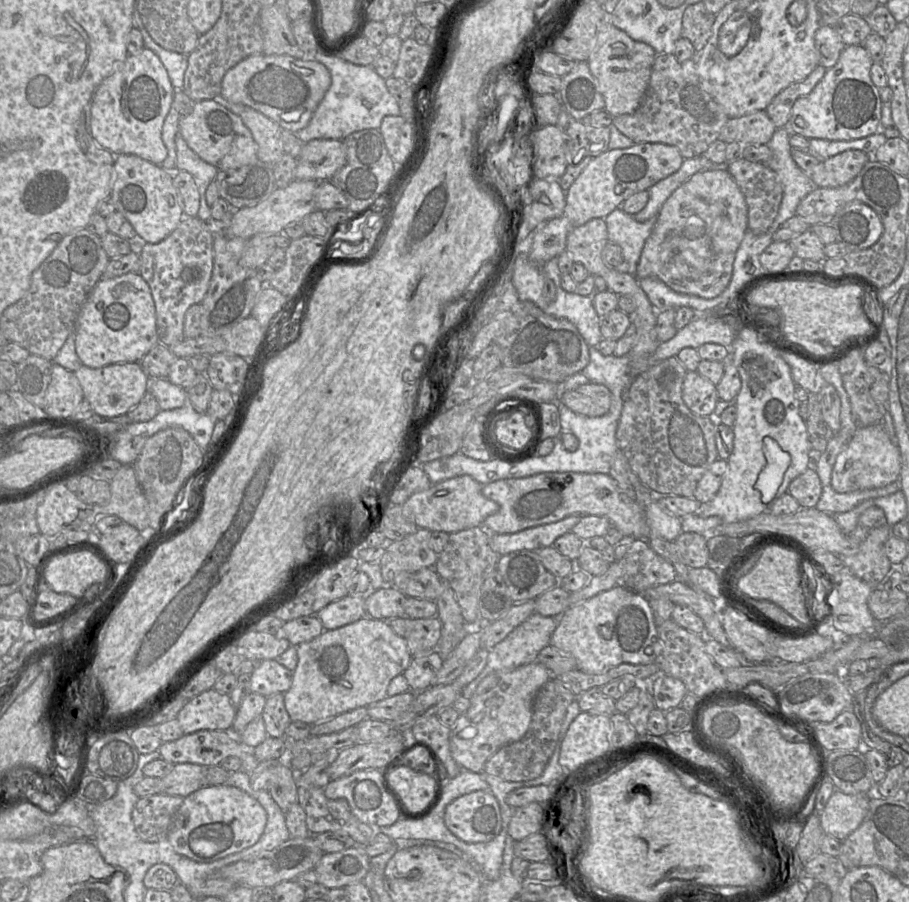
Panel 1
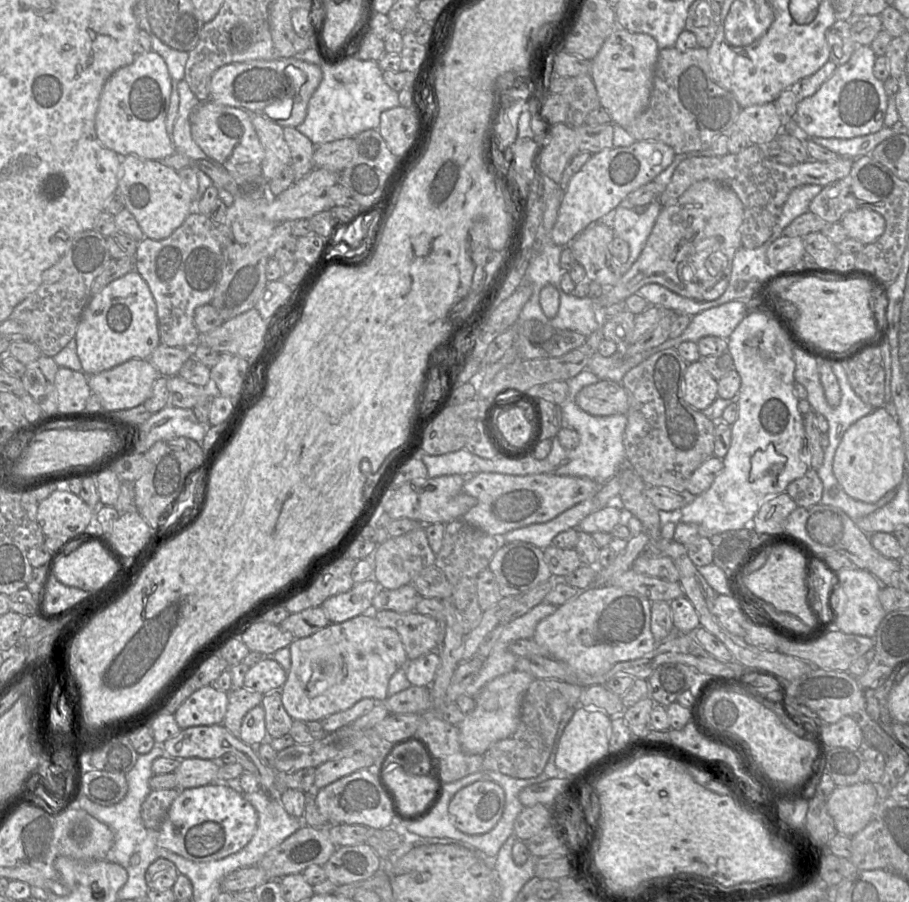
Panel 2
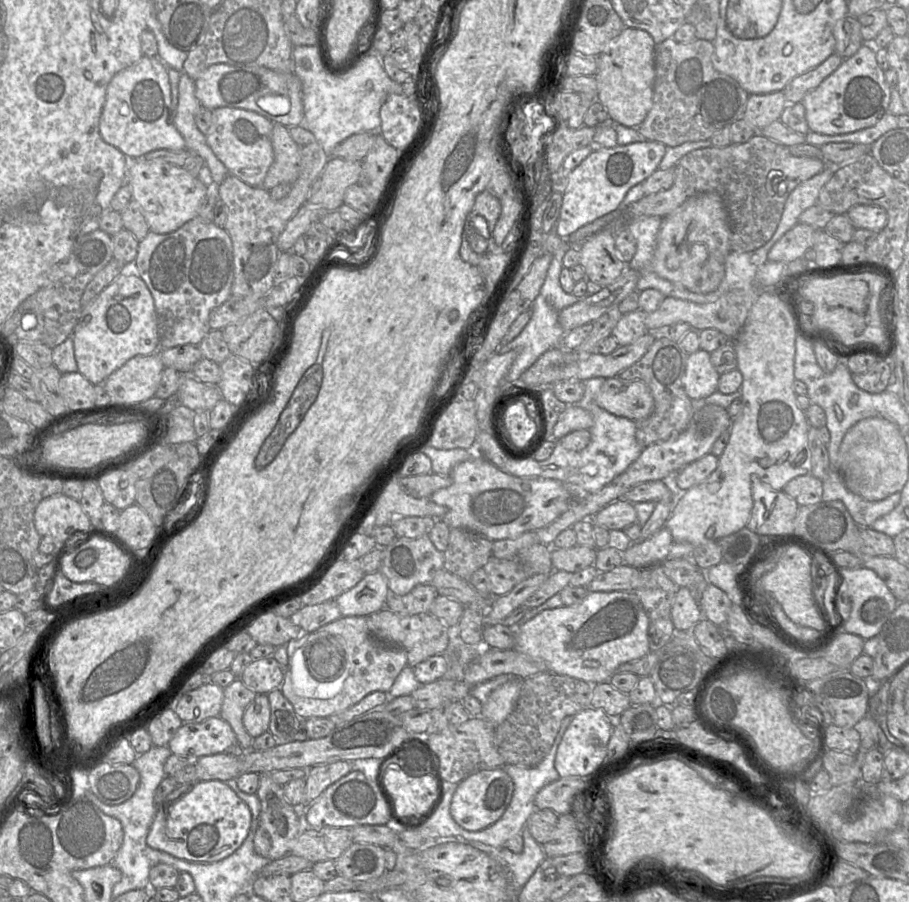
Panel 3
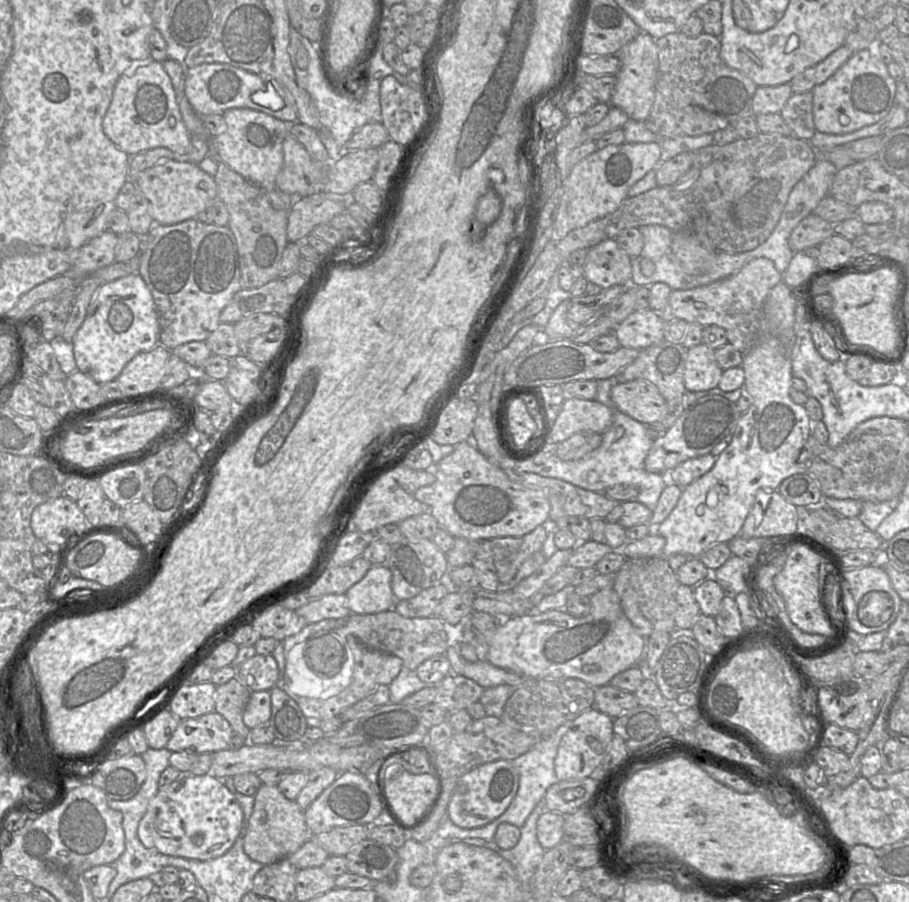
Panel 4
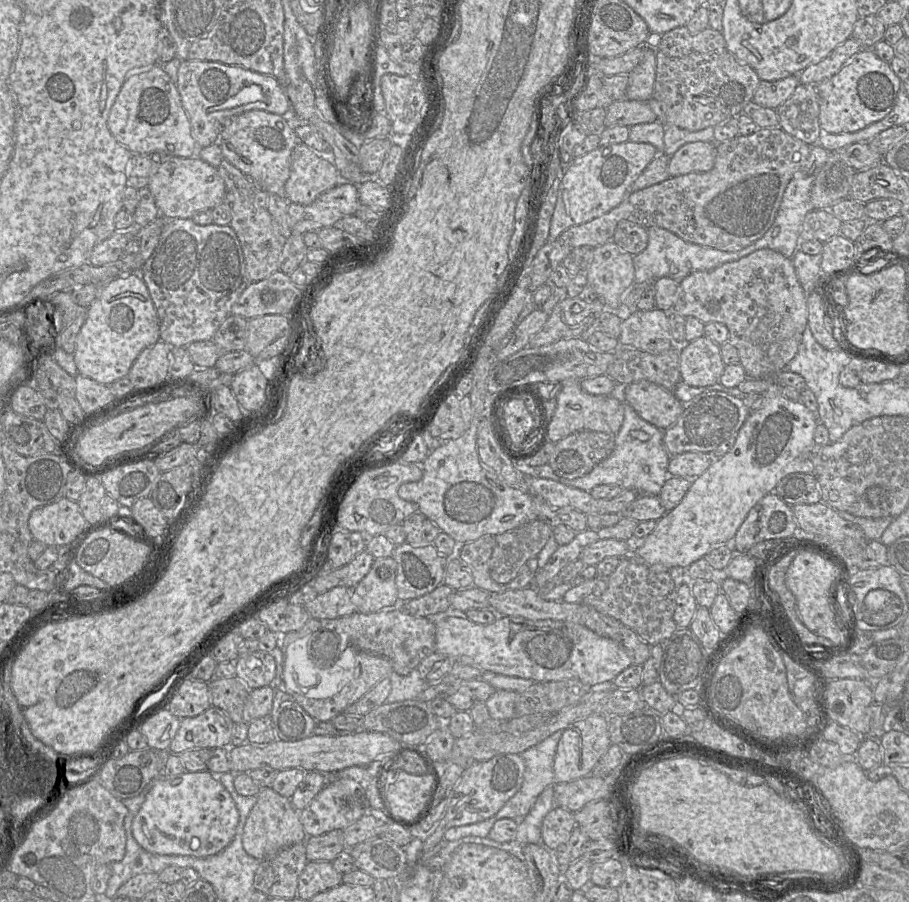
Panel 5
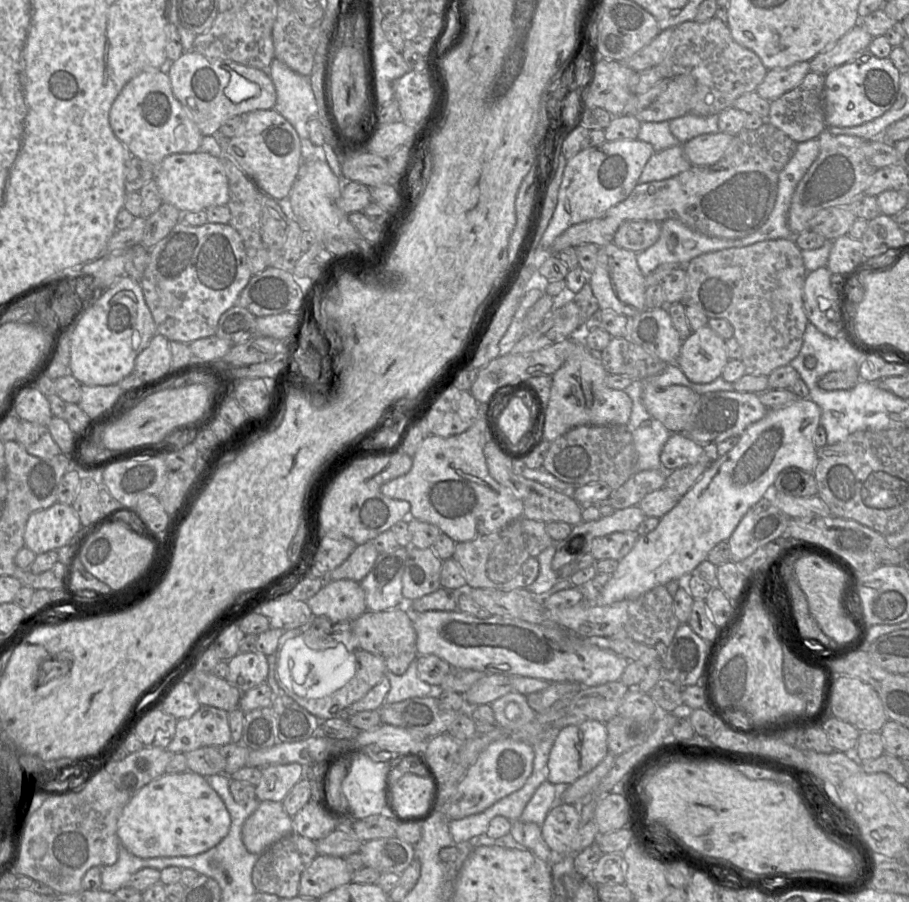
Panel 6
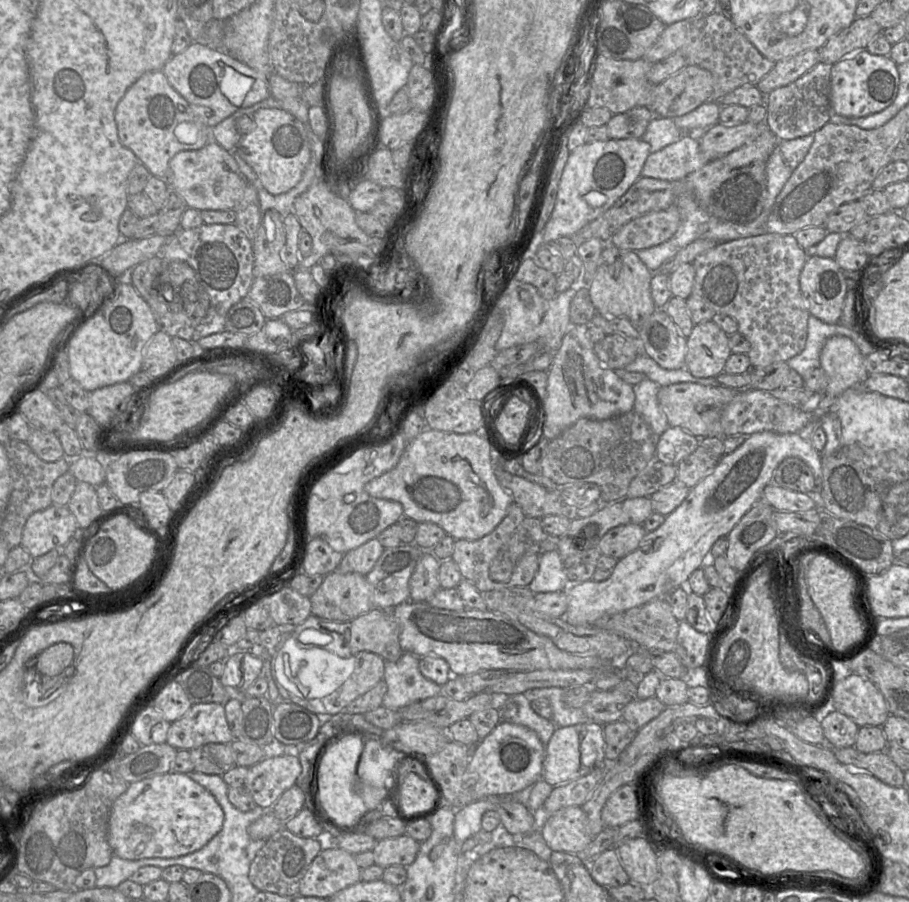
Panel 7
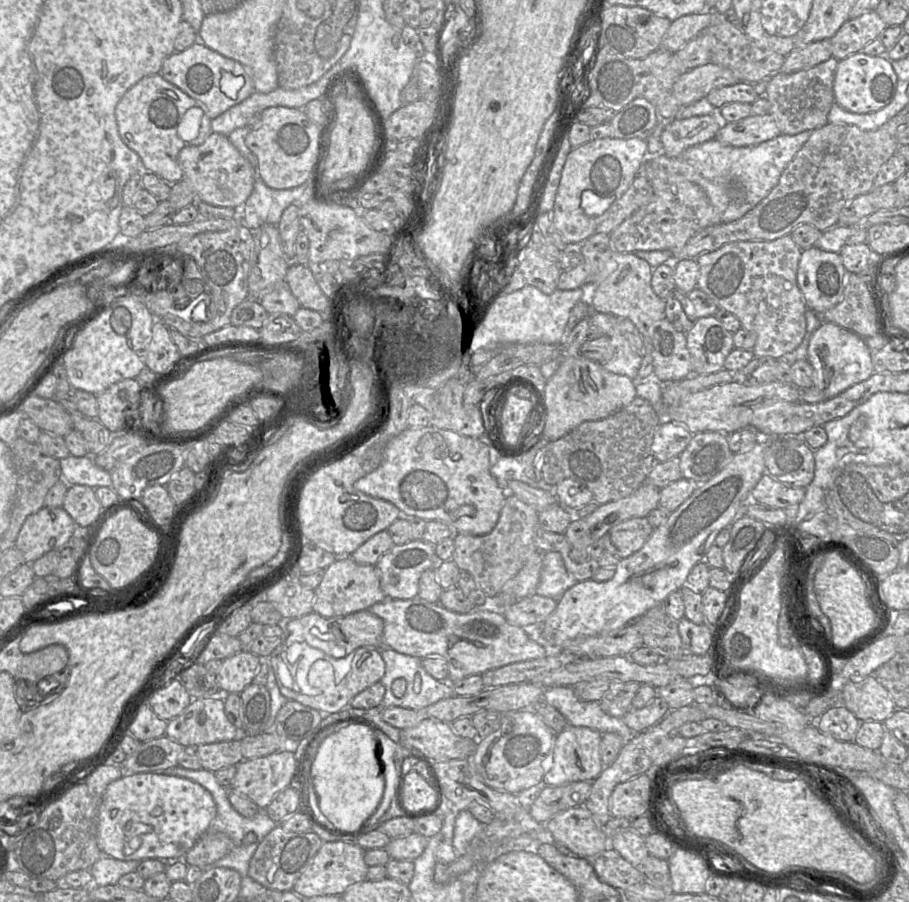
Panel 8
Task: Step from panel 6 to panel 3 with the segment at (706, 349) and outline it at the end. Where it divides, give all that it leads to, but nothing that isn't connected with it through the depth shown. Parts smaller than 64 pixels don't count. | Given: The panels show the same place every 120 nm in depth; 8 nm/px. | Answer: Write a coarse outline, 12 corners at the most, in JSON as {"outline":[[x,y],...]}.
{"outline":[[710,353],[689,354],[683,388],[691,400],[718,391],[720,374]]}

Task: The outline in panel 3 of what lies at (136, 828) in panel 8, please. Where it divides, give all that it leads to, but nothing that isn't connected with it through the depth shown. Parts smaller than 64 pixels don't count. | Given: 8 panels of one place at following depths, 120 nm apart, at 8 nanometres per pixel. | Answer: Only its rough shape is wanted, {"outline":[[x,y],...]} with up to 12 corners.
{"outline":[[223,781],[179,785],[149,847],[215,863],[235,852],[248,805]]}

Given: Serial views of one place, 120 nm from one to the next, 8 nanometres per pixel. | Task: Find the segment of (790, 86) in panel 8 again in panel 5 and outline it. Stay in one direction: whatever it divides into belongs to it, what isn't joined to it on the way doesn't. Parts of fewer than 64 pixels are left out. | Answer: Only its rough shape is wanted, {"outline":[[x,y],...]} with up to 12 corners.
{"outline":[[799,84],[777,109],[779,126],[808,145],[823,133],[817,84]]}

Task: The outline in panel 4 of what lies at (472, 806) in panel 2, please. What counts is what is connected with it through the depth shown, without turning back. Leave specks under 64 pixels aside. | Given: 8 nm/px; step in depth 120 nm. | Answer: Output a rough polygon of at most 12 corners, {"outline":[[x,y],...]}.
{"outline":[[512,760],[463,774],[447,807],[460,828],[502,815],[519,787]]}

